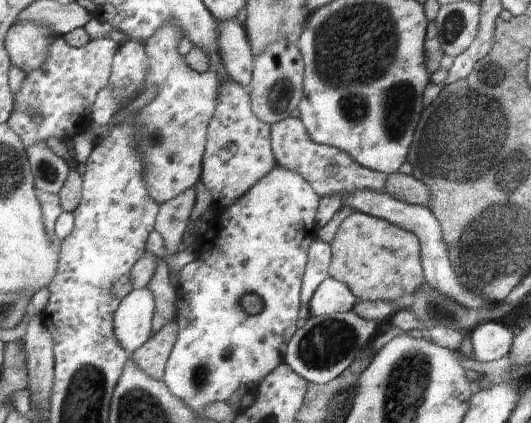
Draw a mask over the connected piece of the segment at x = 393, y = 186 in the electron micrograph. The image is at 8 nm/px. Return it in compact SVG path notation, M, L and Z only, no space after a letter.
M389 173L387 174L387 185L384 192L390 194L394 199L408 203L408 205L419 205L432 209L432 193L424 182L415 178L412 174Z

